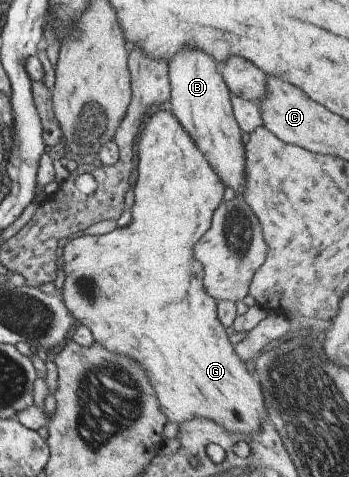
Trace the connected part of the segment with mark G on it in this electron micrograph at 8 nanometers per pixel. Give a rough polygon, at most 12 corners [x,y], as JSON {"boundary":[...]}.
{"boundary":[[141,126],[131,222],[62,243],[59,297],[168,422],[258,431],[191,248],[223,186]]}

